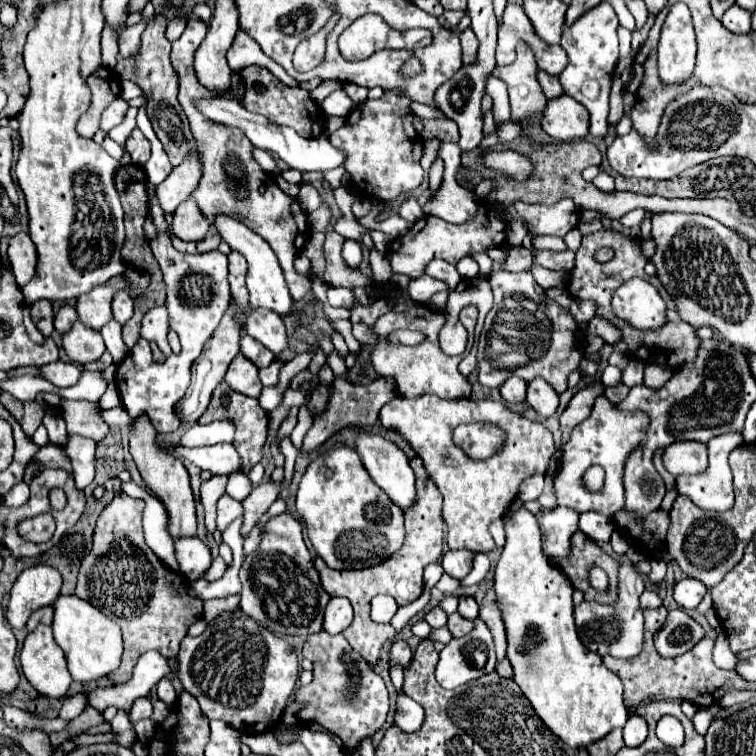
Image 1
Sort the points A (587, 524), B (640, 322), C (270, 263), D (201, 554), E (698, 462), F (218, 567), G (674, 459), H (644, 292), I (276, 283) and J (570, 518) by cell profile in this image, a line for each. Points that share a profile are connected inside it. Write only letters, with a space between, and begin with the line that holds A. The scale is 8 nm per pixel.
A
B H
C I
D
E G
F
J

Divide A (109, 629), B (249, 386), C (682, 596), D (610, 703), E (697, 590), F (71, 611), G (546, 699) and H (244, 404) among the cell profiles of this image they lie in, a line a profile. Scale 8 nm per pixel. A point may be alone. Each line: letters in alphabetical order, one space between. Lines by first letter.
A F
B
C E
D G
H

